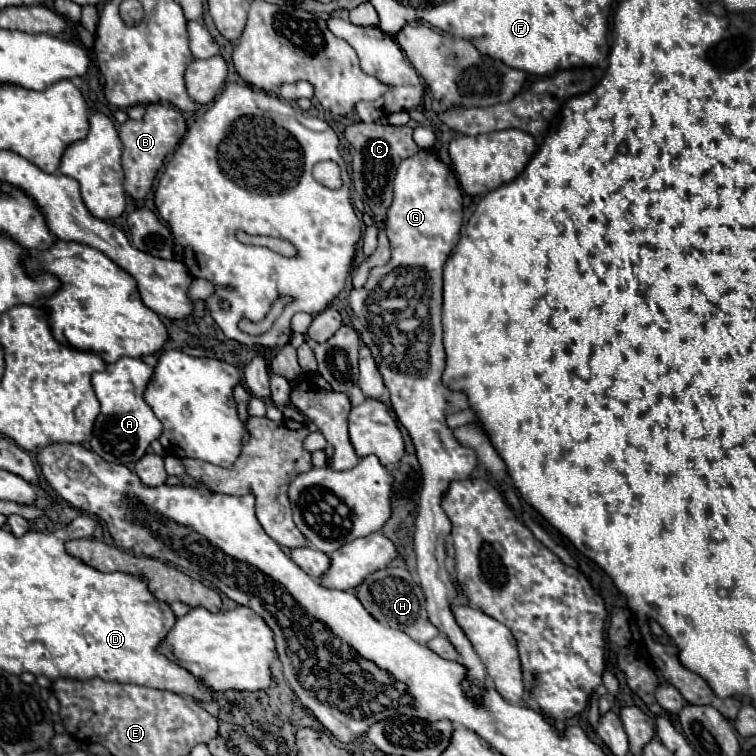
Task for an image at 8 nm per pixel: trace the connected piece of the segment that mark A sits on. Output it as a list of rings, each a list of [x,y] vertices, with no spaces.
[[[122,357],[118,363],[108,365],[104,371],[92,375],[92,389],[100,401],[100,415],[94,423],[96,439],[90,439],[90,449],[104,461],[126,465],[134,469],[138,459],[146,455],[146,449],[162,433],[162,423],[154,417],[154,411],[144,401],[146,381],[150,381],[154,369],[140,359]]]

